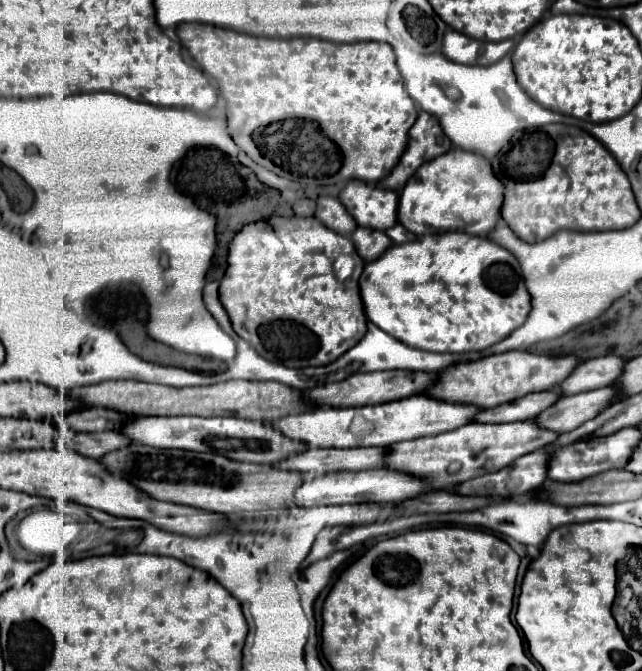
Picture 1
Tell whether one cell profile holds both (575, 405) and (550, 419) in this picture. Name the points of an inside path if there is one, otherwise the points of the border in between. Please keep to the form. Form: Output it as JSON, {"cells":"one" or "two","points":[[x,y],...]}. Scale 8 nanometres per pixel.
{"cells":"one","points":[[564,418]]}

